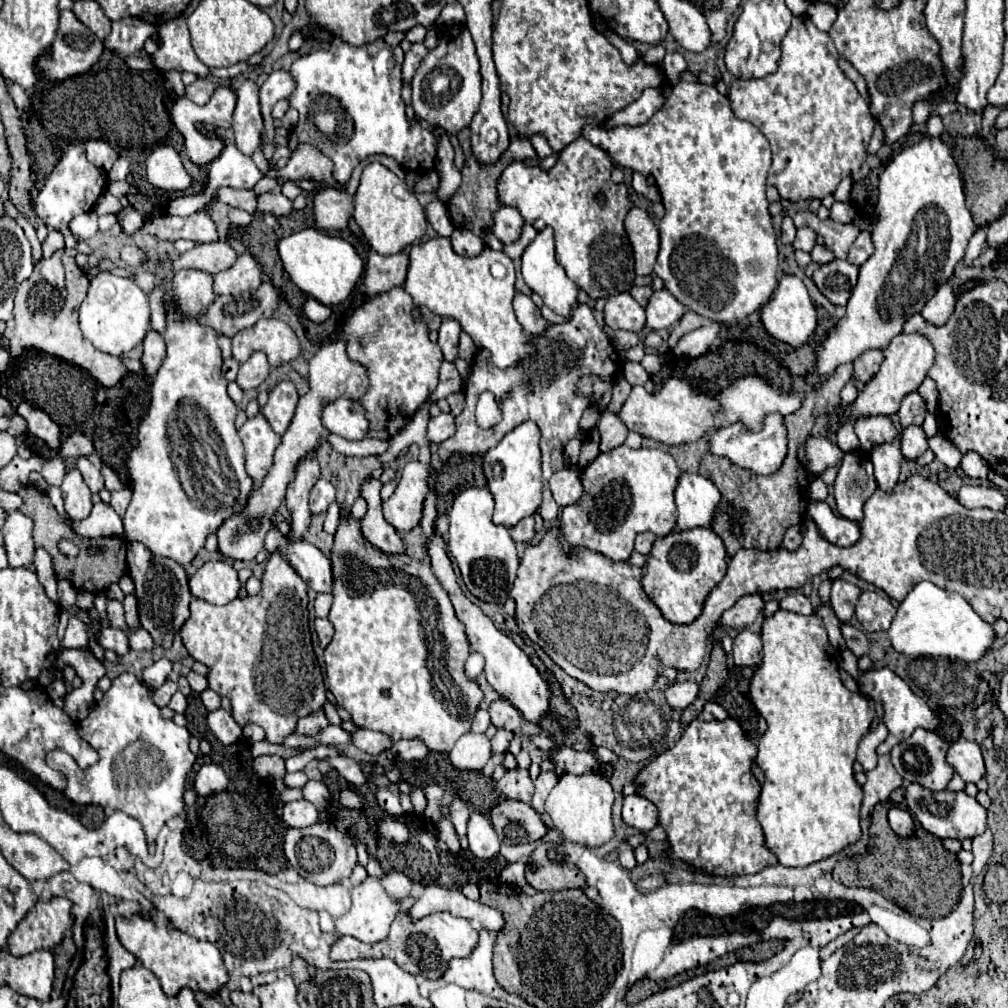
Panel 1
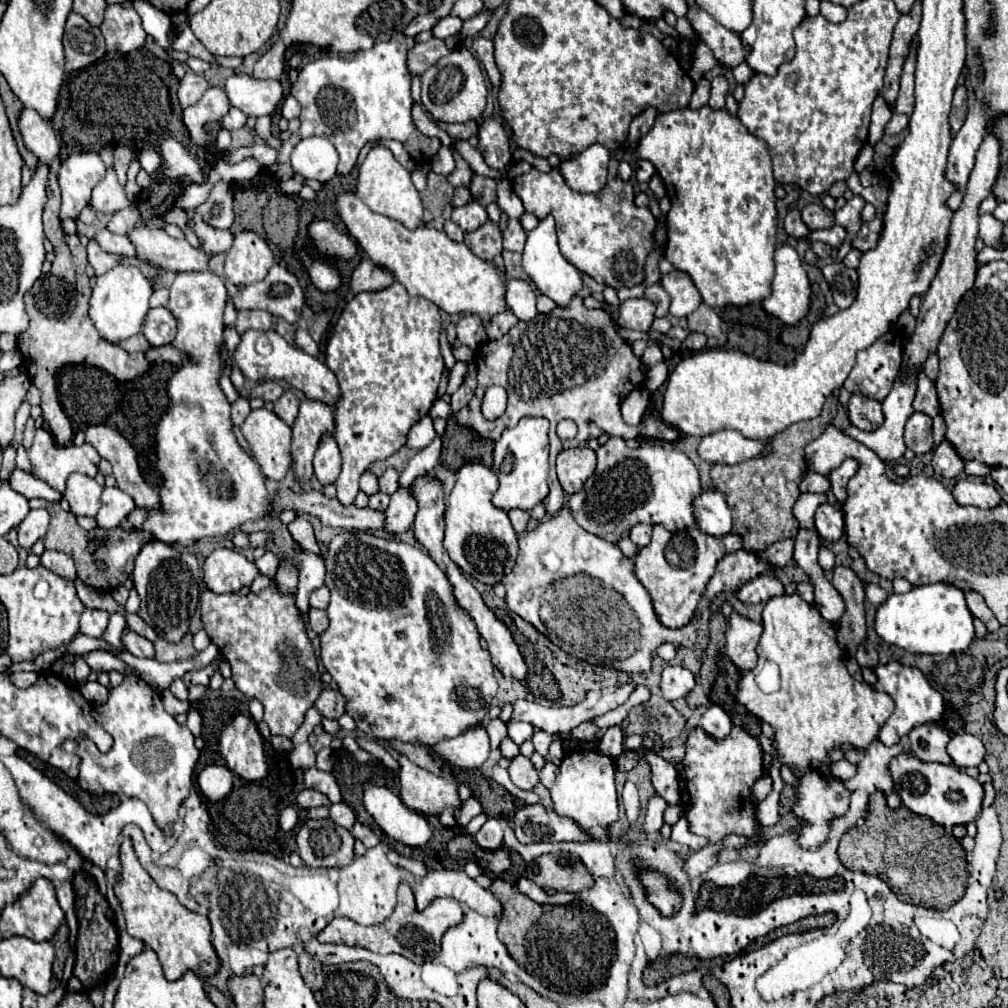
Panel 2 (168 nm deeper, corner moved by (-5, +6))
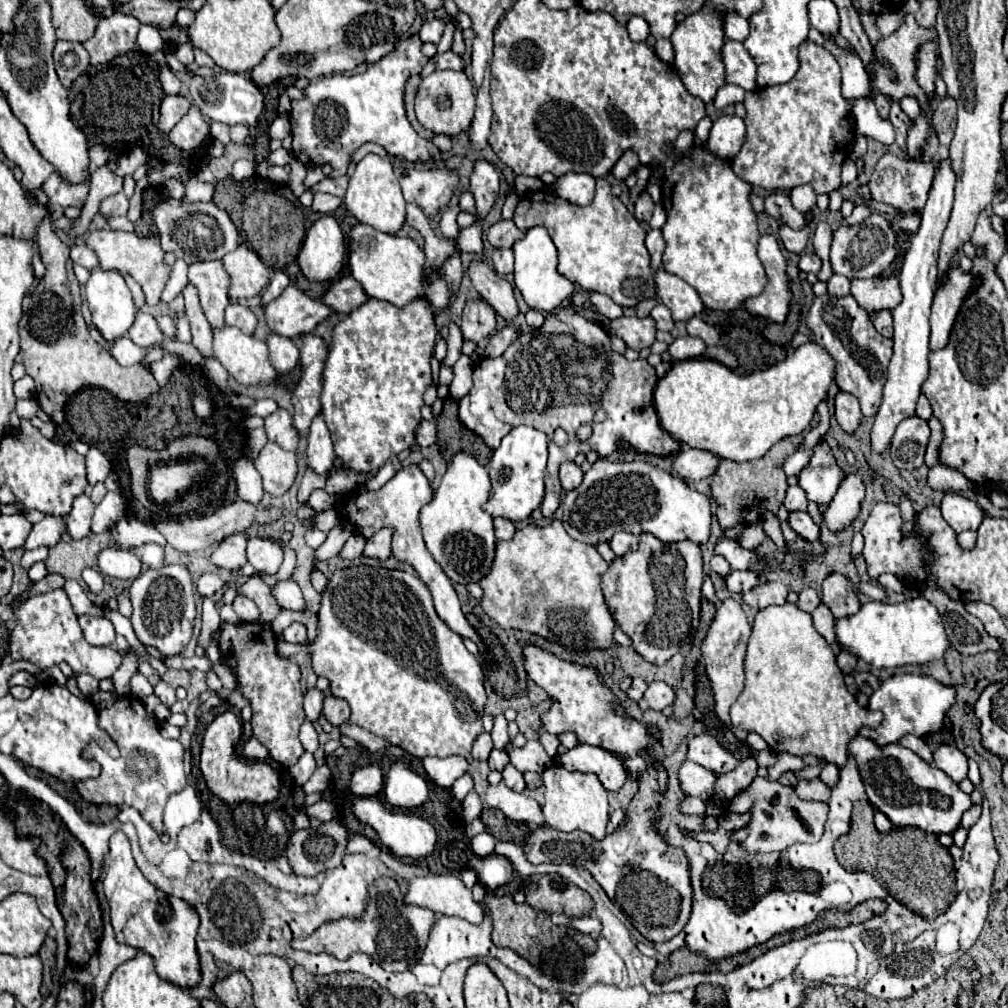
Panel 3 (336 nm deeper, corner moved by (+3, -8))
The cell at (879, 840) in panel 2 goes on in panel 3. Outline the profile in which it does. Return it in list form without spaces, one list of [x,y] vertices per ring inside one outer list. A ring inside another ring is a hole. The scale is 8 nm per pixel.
[[[857,802],[853,804],[853,816],[851,816],[851,830],[841,836],[835,842],[835,854],[839,864],[845,870],[865,870],[873,874],[883,888],[895,896],[901,904],[911,908],[913,912],[921,914],[927,920],[933,920],[941,912],[945,912],[945,906],[955,900],[955,868],[953,868],[953,858],[949,850],[937,840],[937,836],[929,832],[921,832],[919,828],[893,828],[891,832],[877,832],[873,824],[873,806],[869,802]]]

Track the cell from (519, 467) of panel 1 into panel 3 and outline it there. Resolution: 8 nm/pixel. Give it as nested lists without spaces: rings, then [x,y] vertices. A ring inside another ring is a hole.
[[[515,426],[493,452],[487,470],[493,484],[491,498],[483,504],[485,512],[491,516],[501,516],[507,520],[525,520],[541,504],[545,496],[545,464],[547,464],[547,436],[541,430],[529,426]],[[507,472],[507,478],[501,474]]]

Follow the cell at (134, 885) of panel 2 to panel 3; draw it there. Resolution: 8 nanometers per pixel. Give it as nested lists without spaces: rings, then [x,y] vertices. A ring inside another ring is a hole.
[[[121,830],[111,836],[109,846],[109,868],[103,880],[103,888],[111,906],[111,926],[117,942],[151,954],[155,958],[157,974],[163,980],[169,980],[181,988],[199,984],[201,970],[195,948],[195,936],[199,928],[197,910],[181,898],[167,896],[141,874],[133,860],[129,838]]]

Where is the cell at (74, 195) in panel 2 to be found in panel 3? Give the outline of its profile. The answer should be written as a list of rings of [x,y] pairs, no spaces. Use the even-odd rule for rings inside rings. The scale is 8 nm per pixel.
[[[51,174],[43,184],[43,192],[49,196],[47,210],[49,210],[51,218],[57,220],[63,216],[63,210],[69,206],[83,208],[85,200],[87,200],[87,192],[89,192],[89,182],[73,186],[73,184],[67,184],[61,176]]]

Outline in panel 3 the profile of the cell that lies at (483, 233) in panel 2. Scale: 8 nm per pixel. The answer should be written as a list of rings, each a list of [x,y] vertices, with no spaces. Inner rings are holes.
[[[501,220],[489,228],[487,238],[495,248],[511,248],[519,238],[523,238],[523,232],[515,226],[513,220]]]

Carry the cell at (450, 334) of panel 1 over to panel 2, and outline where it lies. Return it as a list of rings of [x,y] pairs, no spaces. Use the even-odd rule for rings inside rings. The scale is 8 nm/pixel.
[[[469,314],[463,316],[455,328],[457,328],[457,340],[469,346],[471,350],[477,350],[487,342],[487,332],[477,316],[469,316]]]

